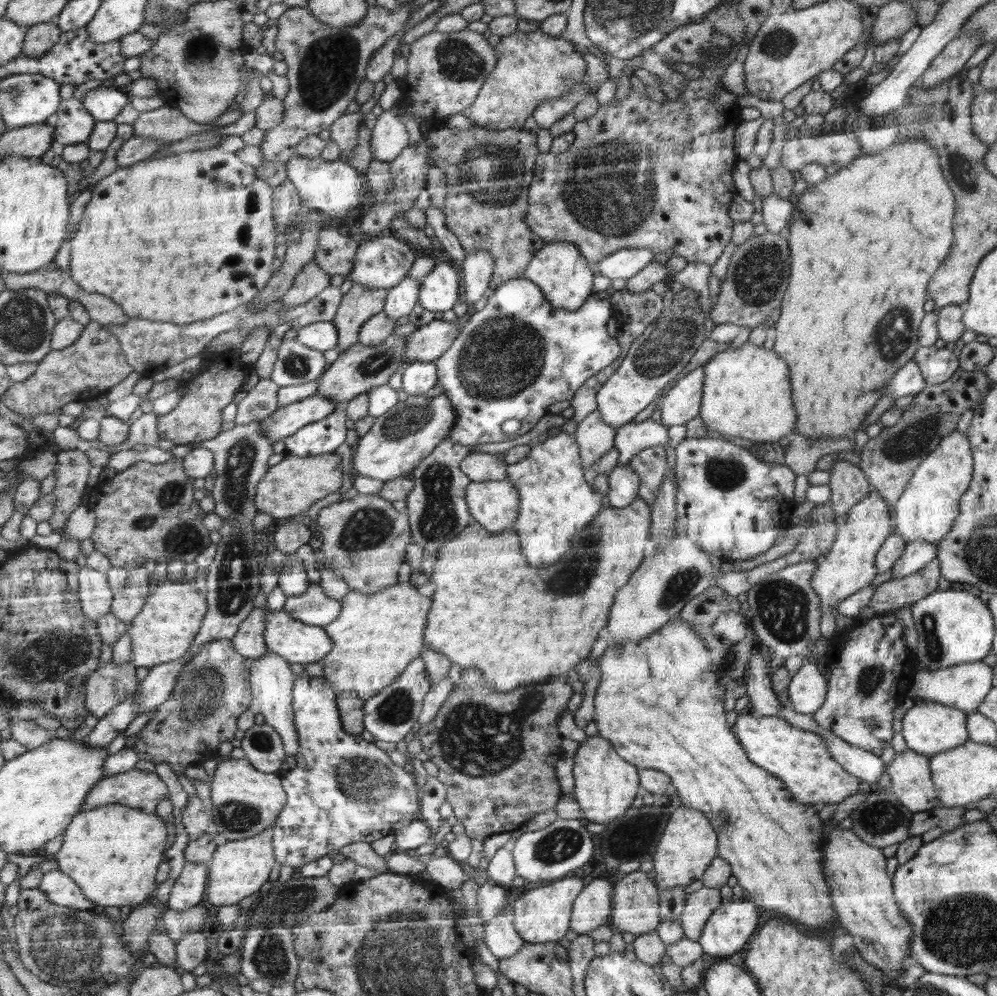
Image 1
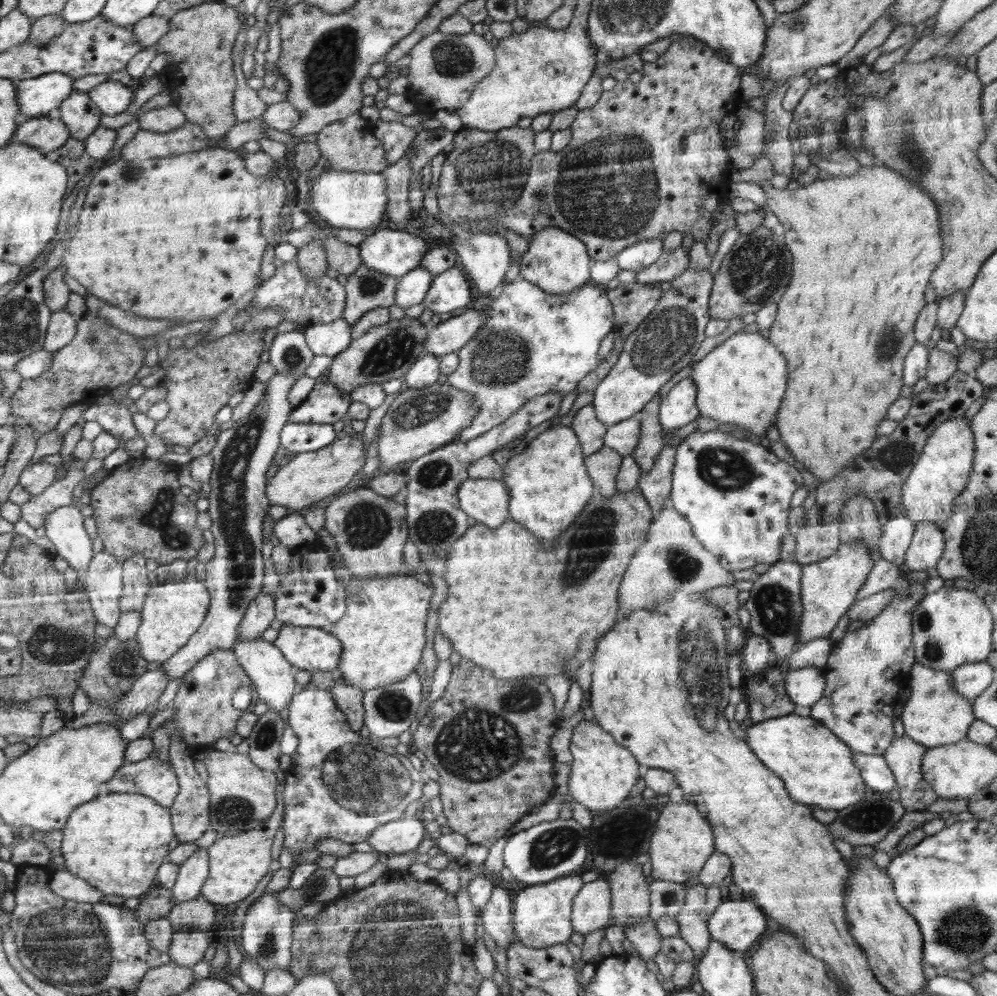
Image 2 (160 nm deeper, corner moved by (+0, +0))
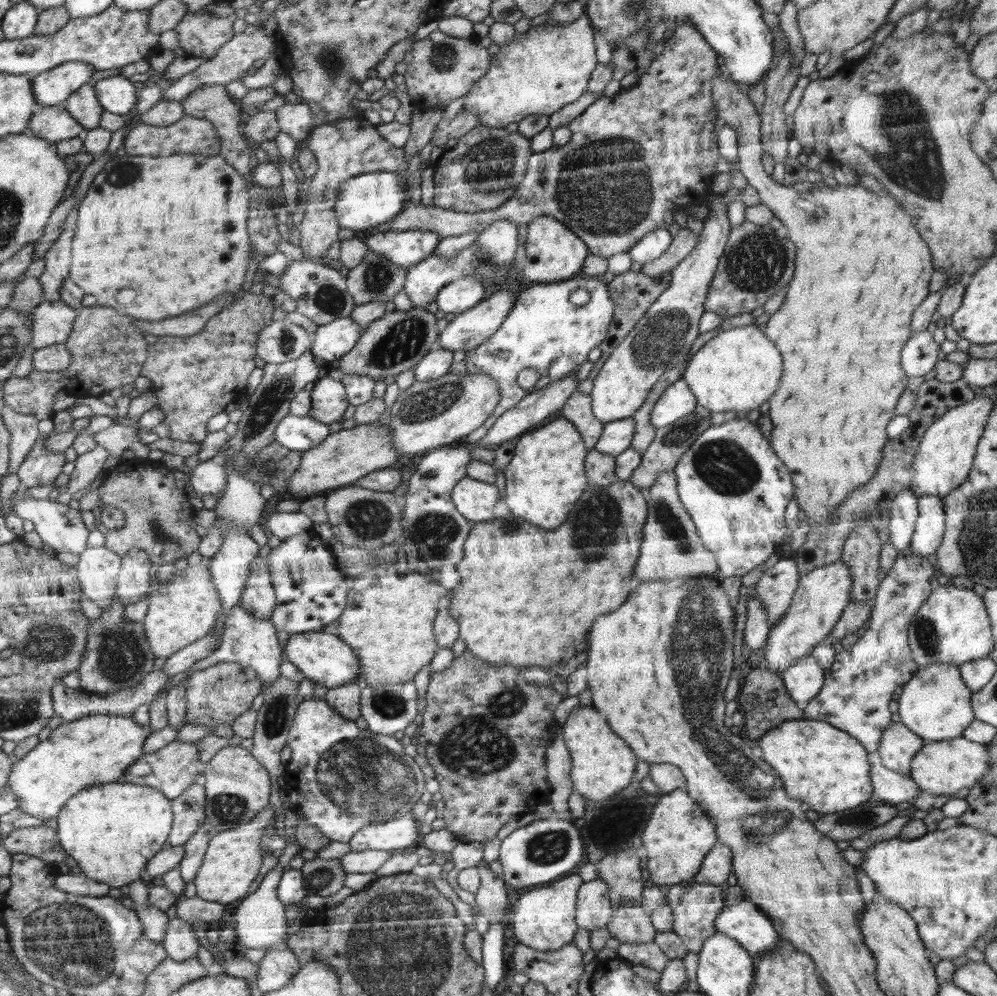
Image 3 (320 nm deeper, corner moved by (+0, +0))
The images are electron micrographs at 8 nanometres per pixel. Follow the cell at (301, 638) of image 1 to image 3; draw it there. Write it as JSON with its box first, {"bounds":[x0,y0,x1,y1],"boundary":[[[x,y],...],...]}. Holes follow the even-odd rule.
{"bounds":[286,631,361,689],"boundary":[[[306,631],[290,634],[286,643],[286,658],[298,667],[300,677],[306,677],[318,685],[328,689],[344,684],[357,682],[361,674],[361,663],[358,654],[338,635],[328,634],[326,631]]]}

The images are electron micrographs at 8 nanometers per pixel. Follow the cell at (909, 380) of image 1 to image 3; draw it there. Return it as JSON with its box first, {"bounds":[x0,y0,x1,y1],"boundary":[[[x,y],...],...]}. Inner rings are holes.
{"bounds":[900,330,940,379],"boundary":[[[927,330],[916,332],[902,348],[900,362],[906,376],[912,379],[928,374],[938,362],[939,350],[940,346],[933,340],[933,334]]]}

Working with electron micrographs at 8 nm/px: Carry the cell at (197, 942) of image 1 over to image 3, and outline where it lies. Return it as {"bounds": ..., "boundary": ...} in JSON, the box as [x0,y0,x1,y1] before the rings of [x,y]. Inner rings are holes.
{"bounds":[161,919,200,961],"boundary":[[[170,919],[161,940],[161,945],[168,951],[168,956],[175,961],[196,957],[200,941],[190,922],[184,919]]]}

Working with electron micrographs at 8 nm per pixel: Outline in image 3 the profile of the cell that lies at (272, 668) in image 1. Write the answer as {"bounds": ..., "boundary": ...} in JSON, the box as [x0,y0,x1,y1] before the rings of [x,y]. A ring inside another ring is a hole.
{"bounds":[189,604,282,688],"boundary":[[[241,604],[233,606],[229,617],[225,620],[225,628],[221,634],[221,645],[210,655],[195,662],[189,669],[191,674],[214,666],[219,662],[237,662],[255,670],[267,688],[280,679],[280,664],[282,664],[282,650],[276,638],[276,630],[272,626],[271,618],[255,619],[250,611]]]}

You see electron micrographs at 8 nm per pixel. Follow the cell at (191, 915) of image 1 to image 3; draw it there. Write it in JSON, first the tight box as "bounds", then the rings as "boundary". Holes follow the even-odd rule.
{"bounds":[175,897,224,926],"boundary":[[[183,897],[178,903],[175,904],[177,910],[178,919],[184,919],[194,924],[196,921],[200,921],[206,926],[212,926],[215,921],[217,922],[224,912],[222,903],[214,901],[202,900],[198,897]]]}

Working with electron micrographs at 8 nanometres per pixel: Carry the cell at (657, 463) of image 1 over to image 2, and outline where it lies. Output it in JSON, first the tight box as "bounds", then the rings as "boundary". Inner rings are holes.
{"bounds":[633,396,664,472],"boundary":[[[662,396],[653,398],[653,401],[636,414],[640,423],[640,440],[633,450],[633,457],[636,459],[642,472],[650,471],[659,452],[662,450],[662,436],[664,428],[659,420],[659,406]]]}

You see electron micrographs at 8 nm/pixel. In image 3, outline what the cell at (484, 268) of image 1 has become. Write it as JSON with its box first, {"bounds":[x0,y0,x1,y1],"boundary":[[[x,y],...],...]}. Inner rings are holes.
{"bounds":[474,219,518,268],"boundary":[[[500,219],[488,225],[474,242],[486,263],[496,268],[513,264],[518,246],[518,228],[513,222]]]}

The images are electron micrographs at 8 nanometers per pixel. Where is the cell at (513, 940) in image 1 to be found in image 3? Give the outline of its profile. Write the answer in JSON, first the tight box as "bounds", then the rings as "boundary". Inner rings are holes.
{"bounds":[475,863,508,924],"boundary":[[[480,863],[478,866],[481,884],[475,894],[475,904],[479,910],[487,914],[490,924],[502,923],[508,915],[508,894],[507,888],[500,876]],[[502,920],[502,921],[496,921]]]}

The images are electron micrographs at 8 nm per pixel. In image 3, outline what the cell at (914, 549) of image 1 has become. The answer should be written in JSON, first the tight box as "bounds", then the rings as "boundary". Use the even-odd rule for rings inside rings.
{"bounds":[910,495,945,559],"boundary":[[[934,495],[917,498],[919,515],[910,546],[913,554],[923,559],[935,553],[943,542],[945,508],[941,499]]]}

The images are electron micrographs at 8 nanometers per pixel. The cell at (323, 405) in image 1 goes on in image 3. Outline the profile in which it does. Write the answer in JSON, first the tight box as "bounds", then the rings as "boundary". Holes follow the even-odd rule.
{"bounds":[309,376,349,425],"boundary":[[[328,376],[315,382],[309,416],[327,425],[336,422],[348,408],[349,400],[346,400],[344,385],[338,379]]]}

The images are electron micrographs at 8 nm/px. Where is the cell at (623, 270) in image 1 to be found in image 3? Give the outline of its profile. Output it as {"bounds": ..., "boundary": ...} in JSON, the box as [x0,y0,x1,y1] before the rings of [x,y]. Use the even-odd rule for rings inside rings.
{"bounds":[627,229,673,264],"boundary":[[[668,229],[654,230],[653,233],[645,234],[632,249],[627,253],[630,255],[631,263],[646,264],[652,262],[664,254],[673,241]]]}

